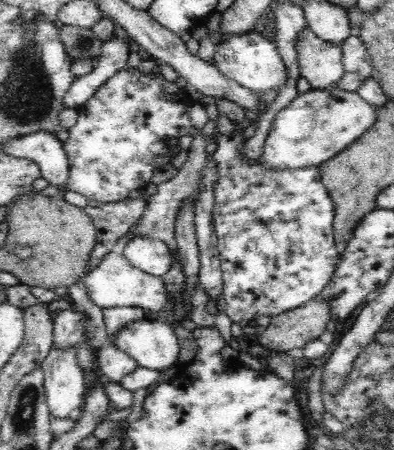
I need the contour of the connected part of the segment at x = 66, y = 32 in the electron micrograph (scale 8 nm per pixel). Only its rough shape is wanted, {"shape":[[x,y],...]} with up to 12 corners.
{"shape":[[63,24],[57,35],[72,62],[97,59],[103,41],[92,29]]}

